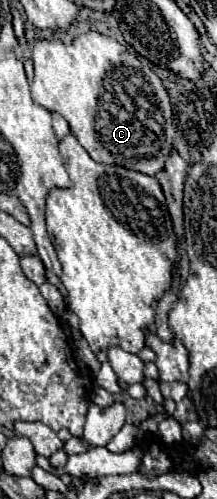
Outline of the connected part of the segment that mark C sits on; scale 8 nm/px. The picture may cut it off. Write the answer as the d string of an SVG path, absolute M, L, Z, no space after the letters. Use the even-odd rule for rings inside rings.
M87 32L73 40L71 44L37 40L33 46L33 82L31 82L31 98L35 104L47 108L49 112L61 114L79 144L87 150L87 154L101 164L117 164L147 176L155 176L163 170L165 160L173 150L173 112L167 92L151 70L151 64L145 58L135 56L129 48L121 46L115 38L103 36L99 32Z

